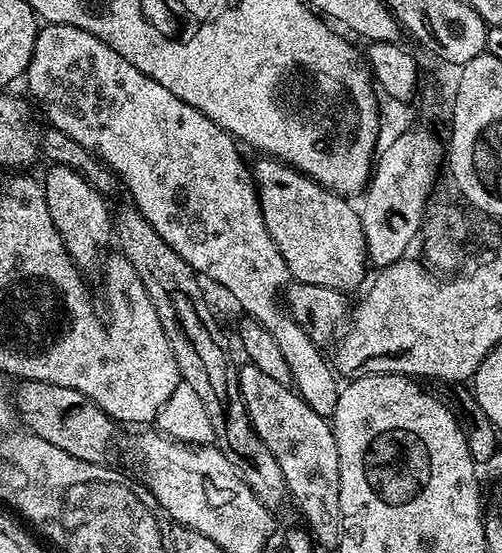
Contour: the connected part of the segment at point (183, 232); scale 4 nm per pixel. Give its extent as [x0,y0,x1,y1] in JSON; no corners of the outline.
[24,24,340,419]

